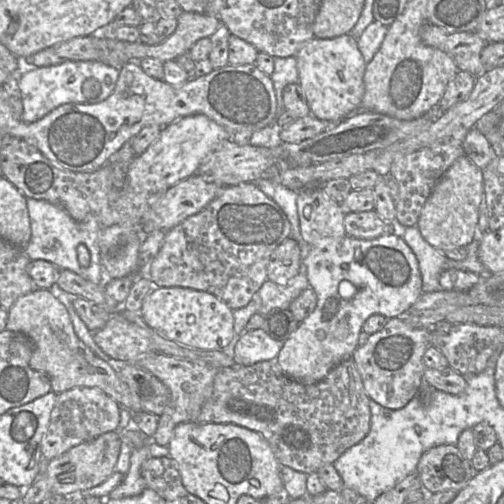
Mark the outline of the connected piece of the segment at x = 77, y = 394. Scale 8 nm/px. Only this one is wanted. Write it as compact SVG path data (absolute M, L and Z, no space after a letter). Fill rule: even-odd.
M75 387L59 393L42 439L43 458L52 460L72 447L91 441L102 434L116 431L120 423L120 405L97 388Z

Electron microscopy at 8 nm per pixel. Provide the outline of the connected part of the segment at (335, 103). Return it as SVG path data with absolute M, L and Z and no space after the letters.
M350 33L326 39L313 37L299 48L295 57L298 83L304 91L311 115L338 123L360 109L365 92L364 74L367 64L357 39Z

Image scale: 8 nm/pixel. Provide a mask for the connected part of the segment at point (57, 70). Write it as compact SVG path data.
M66 61L61 64L26 71L18 77L23 103L21 119L25 123L40 120L55 108L67 103L96 104L113 92L120 70L99 61Z

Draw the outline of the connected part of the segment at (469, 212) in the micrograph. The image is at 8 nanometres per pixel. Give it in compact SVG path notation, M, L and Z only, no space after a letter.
M462 155L434 186L416 226L422 237L437 249L446 251L466 247L475 240L475 232L478 232L479 206L483 197L483 172L466 155Z

